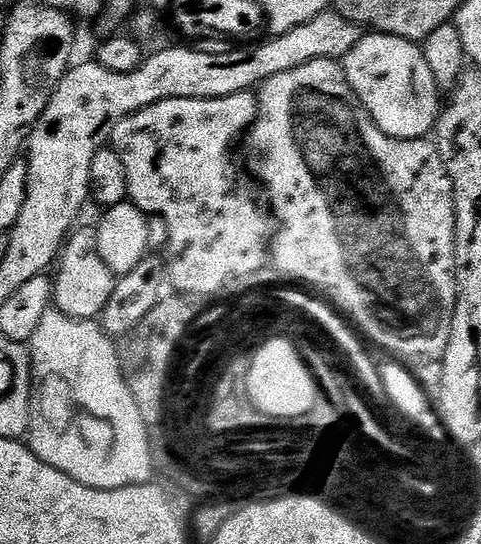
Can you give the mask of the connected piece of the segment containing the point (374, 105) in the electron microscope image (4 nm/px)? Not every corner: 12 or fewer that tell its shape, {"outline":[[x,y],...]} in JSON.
{"outline":[[370,32],[343,58],[364,112],[416,141],[425,110],[420,44]]}

